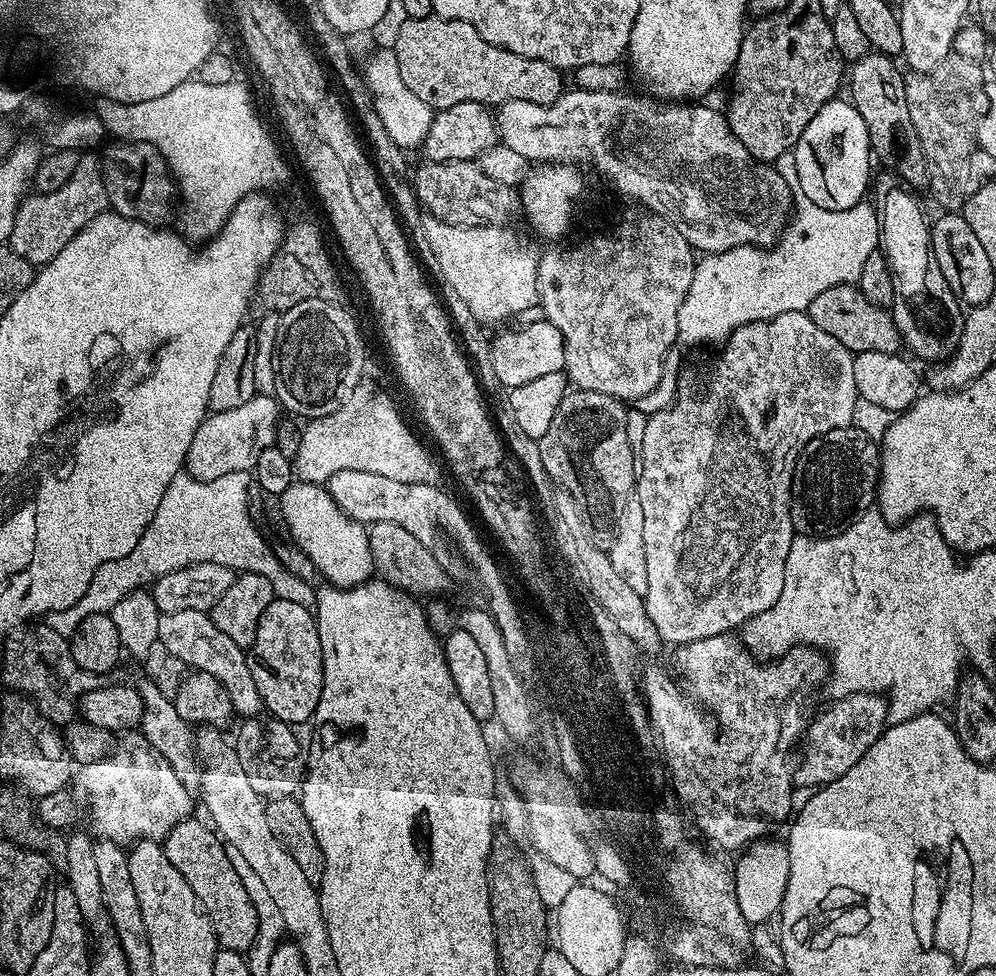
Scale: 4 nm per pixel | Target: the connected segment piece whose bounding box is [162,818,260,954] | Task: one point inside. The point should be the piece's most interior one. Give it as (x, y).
(198, 853)

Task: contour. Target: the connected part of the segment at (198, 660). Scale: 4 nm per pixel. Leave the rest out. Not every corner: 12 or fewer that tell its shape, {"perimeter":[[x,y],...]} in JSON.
{"perimeter":[[165,612],[167,655],[218,678],[237,717],[262,705],[245,649],[209,613]]}

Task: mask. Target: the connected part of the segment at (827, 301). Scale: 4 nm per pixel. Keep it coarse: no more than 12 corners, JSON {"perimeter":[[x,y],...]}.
{"perimeter":[[850,284],[822,290],[814,326],[853,354],[899,353],[888,308]]}

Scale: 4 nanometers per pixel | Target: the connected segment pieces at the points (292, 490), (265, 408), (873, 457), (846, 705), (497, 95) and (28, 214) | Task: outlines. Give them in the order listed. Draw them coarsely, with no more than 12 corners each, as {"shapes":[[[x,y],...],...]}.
{"shapes":[[[321,483],[278,497],[295,544],[329,585],[375,573],[368,528]],[[259,394],[205,416],[188,475],[255,469],[275,445],[279,403]],[[815,436],[792,471],[792,527],[823,538],[873,507],[878,448]],[[833,699],[804,729],[794,780],[842,778],[884,731],[887,699]],[[407,19],[394,53],[433,110],[549,104],[561,69],[472,24]],[[101,161],[20,201],[6,241],[48,264],[109,207]]]}

